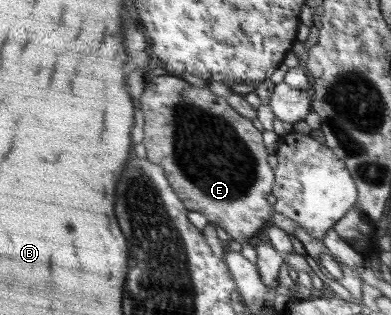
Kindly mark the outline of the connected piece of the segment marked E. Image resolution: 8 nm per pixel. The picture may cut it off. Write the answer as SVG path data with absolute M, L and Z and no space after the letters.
M173 75L157 76L147 79L145 92L141 94L141 110L145 116L145 140L147 158L153 164L163 164L165 176L171 188L177 192L181 202L189 211L203 213L213 225L218 224L239 241L253 236L260 228L269 225L274 210L267 200L272 192L274 169L267 163L267 150L262 133L255 128L251 119L241 116L227 104L226 98L217 96L208 87L191 85L185 79Z

